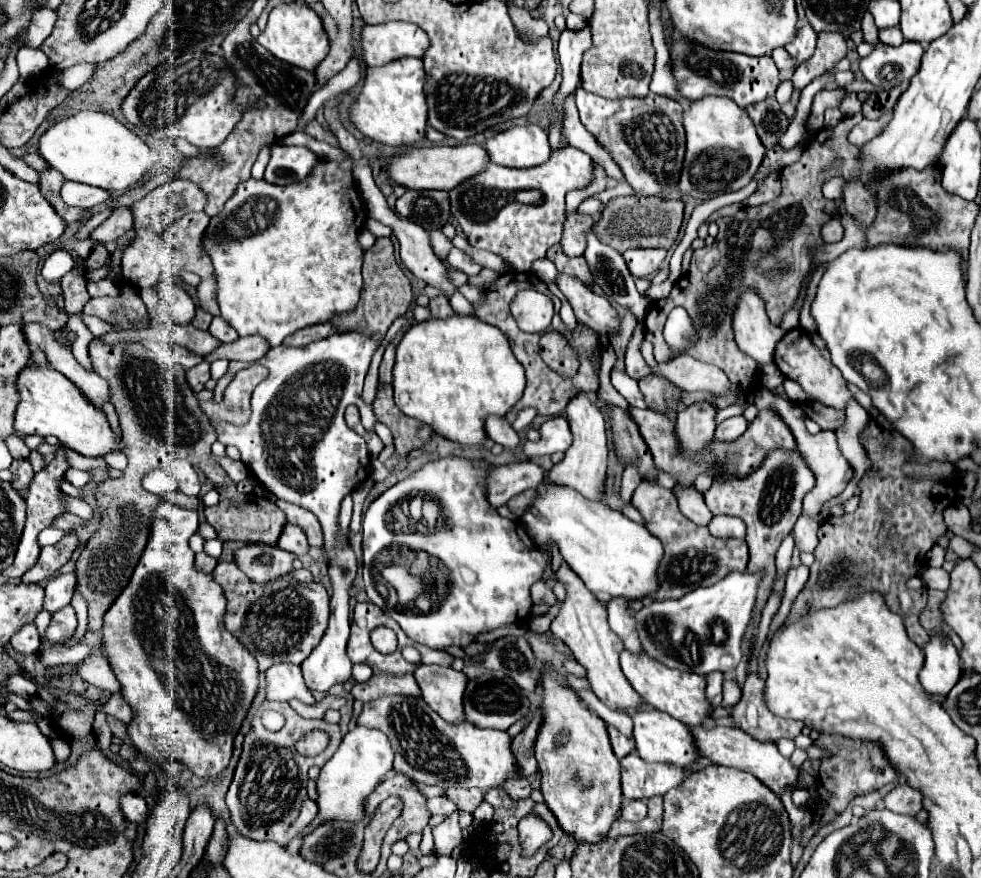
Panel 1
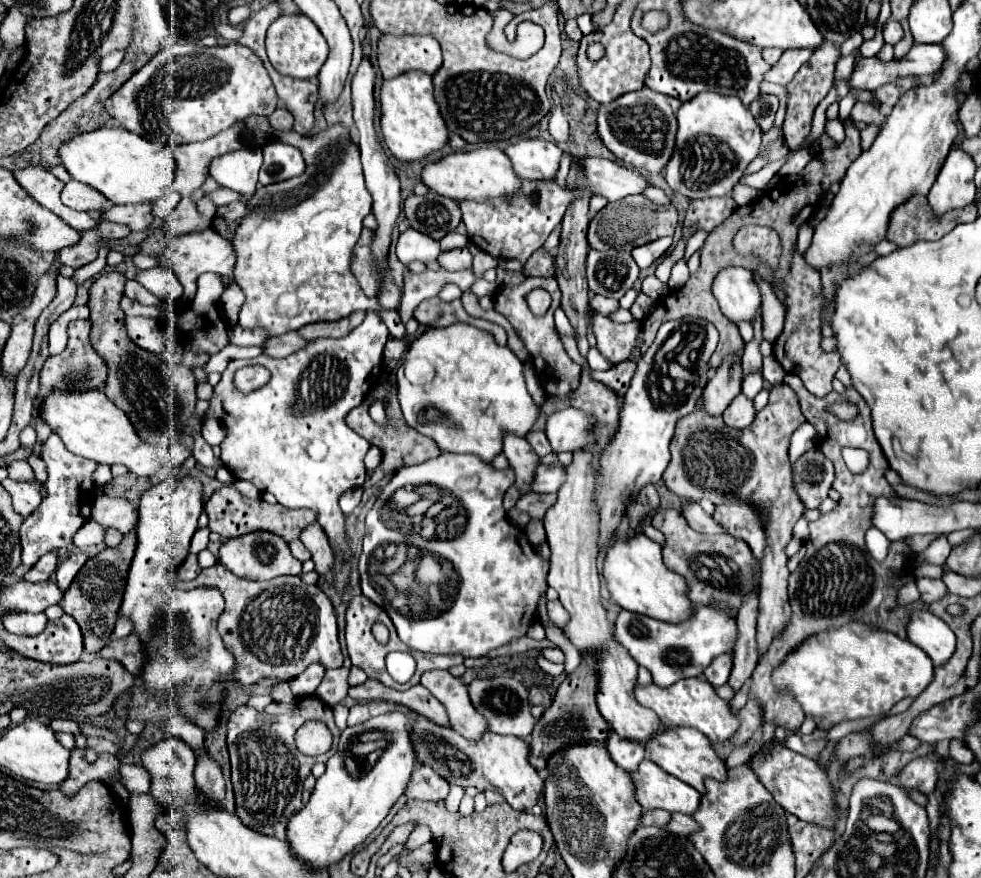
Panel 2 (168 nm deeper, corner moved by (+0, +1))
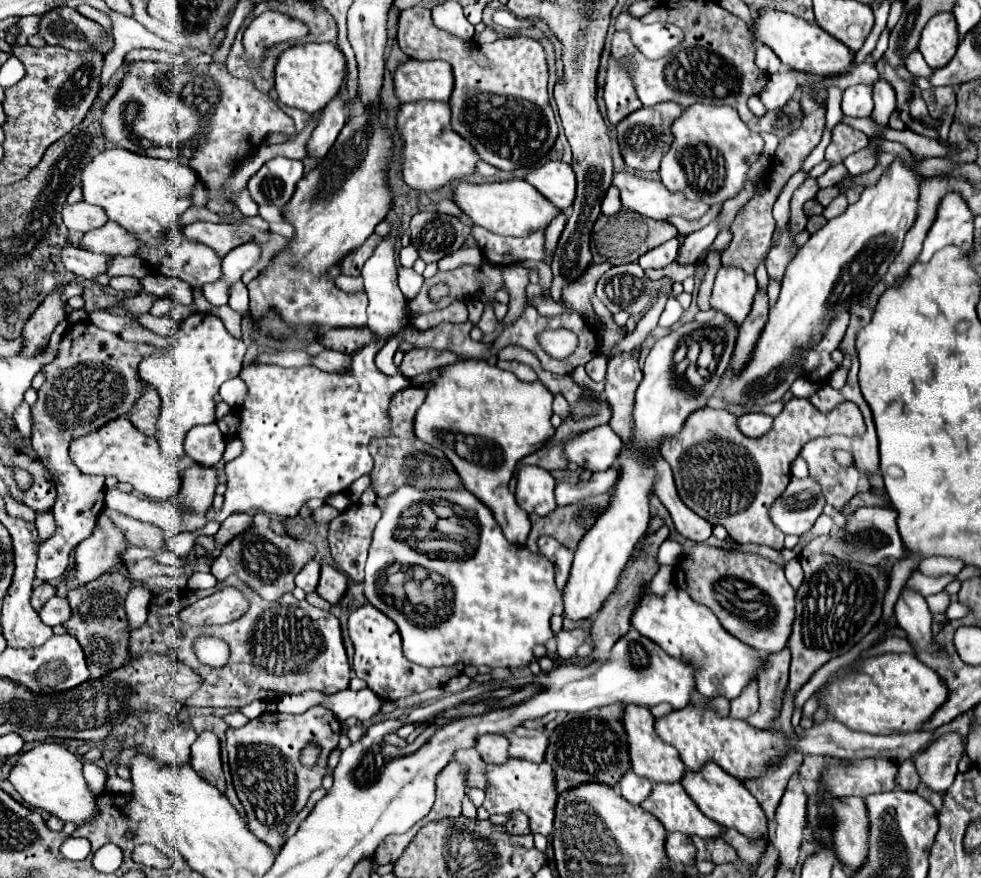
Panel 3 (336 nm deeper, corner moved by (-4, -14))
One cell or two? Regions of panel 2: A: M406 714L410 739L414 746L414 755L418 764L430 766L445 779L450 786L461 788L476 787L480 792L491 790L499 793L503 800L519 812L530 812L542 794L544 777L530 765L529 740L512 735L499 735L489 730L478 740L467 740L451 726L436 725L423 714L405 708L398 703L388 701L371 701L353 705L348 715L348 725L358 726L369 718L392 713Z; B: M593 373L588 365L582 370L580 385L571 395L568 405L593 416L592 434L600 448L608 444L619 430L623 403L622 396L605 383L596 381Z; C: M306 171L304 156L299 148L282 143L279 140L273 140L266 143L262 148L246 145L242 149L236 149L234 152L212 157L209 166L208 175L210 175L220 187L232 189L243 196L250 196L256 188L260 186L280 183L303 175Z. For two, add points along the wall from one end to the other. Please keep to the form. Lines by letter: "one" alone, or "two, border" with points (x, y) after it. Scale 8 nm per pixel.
A: one
B: one
C: two, border (262, 148), (262, 163), (257, 174), (257, 182), (259, 184)

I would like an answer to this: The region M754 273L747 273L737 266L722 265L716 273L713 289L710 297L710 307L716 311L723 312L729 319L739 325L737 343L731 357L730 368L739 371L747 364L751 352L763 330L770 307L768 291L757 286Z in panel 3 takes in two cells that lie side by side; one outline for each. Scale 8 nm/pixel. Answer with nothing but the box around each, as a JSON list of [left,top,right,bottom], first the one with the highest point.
[[710,265,757,325],[730,288,769,371]]

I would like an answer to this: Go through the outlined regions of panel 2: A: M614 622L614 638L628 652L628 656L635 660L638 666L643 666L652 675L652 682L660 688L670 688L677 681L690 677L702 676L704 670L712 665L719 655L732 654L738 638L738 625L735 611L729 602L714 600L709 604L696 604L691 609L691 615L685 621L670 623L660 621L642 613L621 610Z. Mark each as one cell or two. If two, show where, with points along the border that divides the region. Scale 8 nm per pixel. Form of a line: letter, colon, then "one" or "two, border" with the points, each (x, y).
A: one

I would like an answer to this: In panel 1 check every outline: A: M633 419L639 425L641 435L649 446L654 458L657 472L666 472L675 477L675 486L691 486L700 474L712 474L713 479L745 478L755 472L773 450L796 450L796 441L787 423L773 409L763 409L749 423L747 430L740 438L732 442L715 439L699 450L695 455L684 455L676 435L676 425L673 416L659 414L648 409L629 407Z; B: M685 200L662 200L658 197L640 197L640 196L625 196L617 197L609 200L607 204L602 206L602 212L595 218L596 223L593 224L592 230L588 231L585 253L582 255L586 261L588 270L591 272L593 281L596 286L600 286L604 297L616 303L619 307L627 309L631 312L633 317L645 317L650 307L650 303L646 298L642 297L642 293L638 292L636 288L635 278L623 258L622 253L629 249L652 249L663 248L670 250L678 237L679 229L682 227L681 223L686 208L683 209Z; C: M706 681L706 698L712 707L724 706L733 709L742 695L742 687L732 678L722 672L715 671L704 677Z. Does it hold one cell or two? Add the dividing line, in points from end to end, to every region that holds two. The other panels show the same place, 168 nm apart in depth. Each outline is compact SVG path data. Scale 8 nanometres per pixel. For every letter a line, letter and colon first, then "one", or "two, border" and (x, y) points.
A: one
B: two, border (592, 230), (599, 241), (611, 245), (621, 253)
C: two, border (726, 677), (721, 686), (722, 704)

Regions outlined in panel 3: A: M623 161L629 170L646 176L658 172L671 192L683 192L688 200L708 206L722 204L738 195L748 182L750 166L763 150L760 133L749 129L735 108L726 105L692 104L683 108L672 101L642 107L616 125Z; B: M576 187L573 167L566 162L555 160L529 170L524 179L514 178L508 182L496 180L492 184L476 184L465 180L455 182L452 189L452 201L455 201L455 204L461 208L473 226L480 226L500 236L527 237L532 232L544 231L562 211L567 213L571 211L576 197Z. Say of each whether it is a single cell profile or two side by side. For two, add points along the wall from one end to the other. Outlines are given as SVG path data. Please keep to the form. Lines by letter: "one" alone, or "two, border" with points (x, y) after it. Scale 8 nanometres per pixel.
A: two, border (683, 108), (669, 126), (672, 141), (659, 162), (658, 171)
B: two, border (524, 180), (533, 185), (561, 211)

